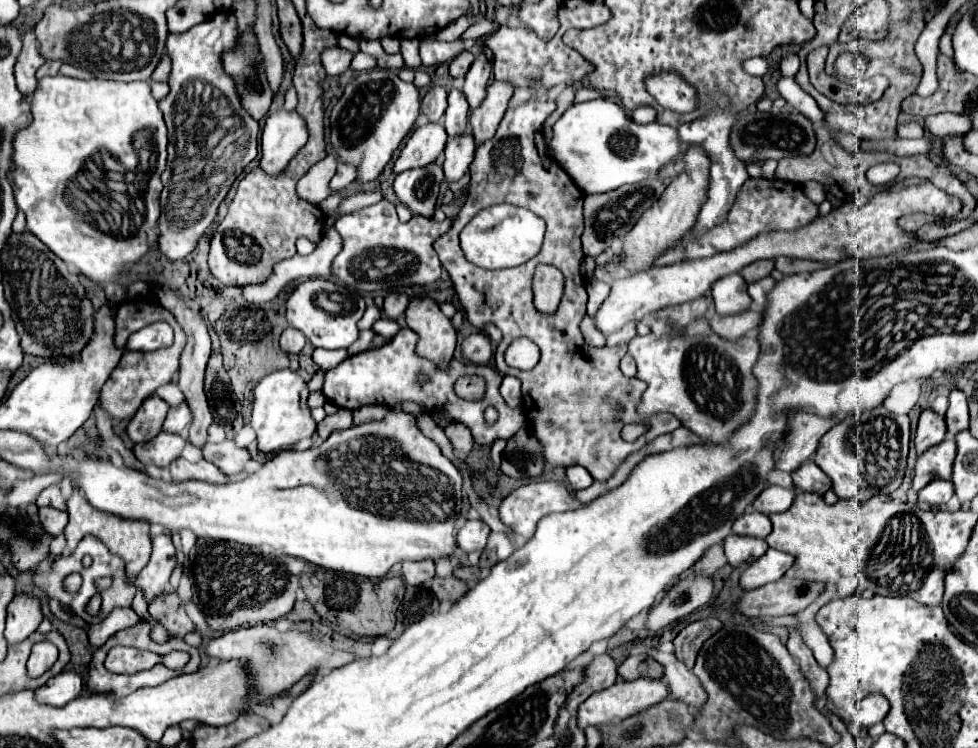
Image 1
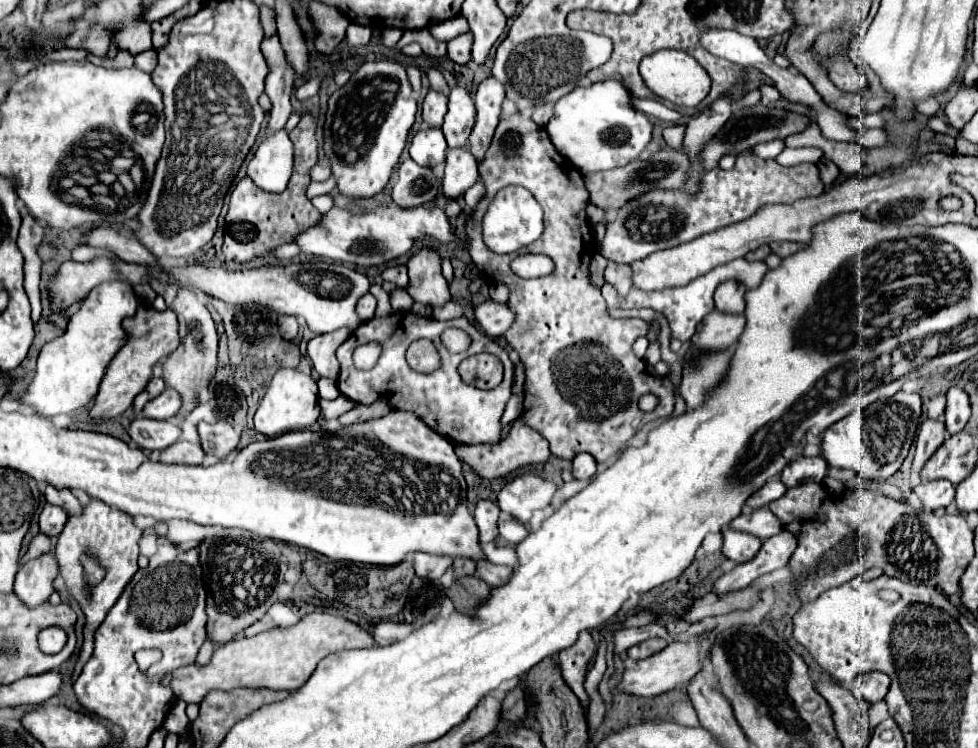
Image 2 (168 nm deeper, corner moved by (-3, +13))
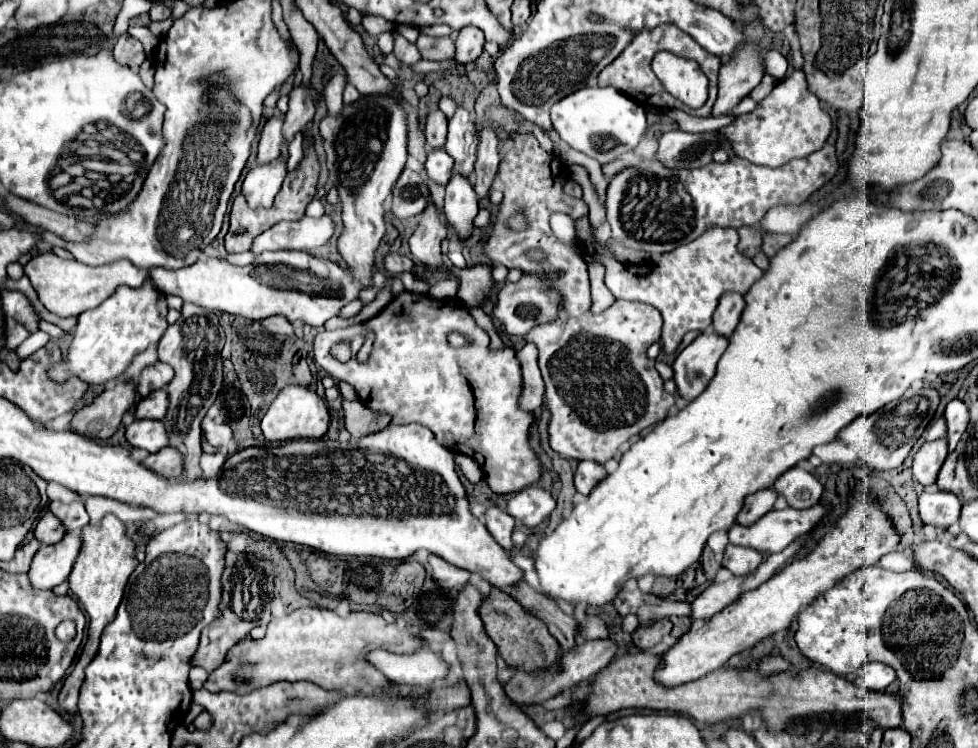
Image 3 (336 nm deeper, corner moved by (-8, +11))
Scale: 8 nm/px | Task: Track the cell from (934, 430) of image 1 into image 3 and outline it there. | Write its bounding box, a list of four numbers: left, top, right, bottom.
[913,439,947,487]

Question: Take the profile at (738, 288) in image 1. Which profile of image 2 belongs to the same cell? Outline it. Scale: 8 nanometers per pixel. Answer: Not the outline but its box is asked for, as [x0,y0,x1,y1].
[714,279,748,313]

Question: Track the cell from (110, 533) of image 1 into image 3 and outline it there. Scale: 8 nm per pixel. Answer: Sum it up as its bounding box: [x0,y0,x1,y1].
[57,515,137,715]

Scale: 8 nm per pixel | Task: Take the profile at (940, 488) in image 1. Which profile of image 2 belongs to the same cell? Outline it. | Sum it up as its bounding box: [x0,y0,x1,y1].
[914,479,954,511]

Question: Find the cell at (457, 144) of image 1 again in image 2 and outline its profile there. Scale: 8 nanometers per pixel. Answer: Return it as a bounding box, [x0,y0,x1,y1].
[442,149,478,199]

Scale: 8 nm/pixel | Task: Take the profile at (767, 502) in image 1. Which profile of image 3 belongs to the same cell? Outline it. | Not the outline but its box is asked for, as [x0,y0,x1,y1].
[735,487,777,525]

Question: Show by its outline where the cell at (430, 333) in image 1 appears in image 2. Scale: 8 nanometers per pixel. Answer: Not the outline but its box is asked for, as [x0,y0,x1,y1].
[406,249,450,307]

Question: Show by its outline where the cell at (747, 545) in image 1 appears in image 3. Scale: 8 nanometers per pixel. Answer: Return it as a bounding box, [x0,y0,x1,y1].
[721,545,761,577]

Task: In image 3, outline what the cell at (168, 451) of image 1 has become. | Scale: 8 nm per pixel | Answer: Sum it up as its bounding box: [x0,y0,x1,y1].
[125,419,167,453]

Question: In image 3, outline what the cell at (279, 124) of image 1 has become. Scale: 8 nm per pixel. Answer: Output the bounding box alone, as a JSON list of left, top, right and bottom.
[243,159,287,209]

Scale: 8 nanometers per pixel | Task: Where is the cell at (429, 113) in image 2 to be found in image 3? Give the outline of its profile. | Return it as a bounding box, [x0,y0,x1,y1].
[425,111,447,149]

